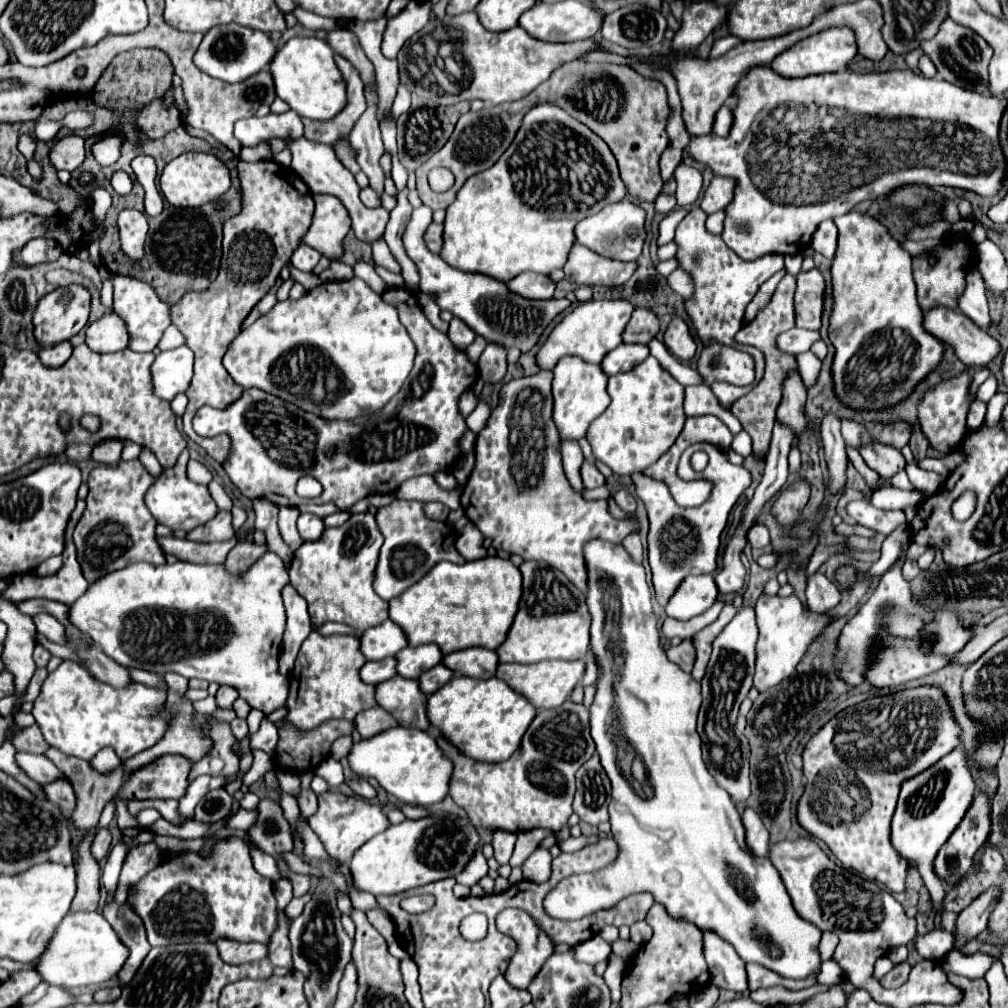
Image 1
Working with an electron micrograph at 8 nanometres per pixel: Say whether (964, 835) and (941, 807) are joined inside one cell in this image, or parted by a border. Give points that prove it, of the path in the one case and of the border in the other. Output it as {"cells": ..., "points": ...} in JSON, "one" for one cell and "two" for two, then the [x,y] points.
{"cells":"two","points":[[947,889],[934,873],[933,862],[939,850],[945,845],[945,842],[949,840],[951,834],[960,826],[978,792]]}

